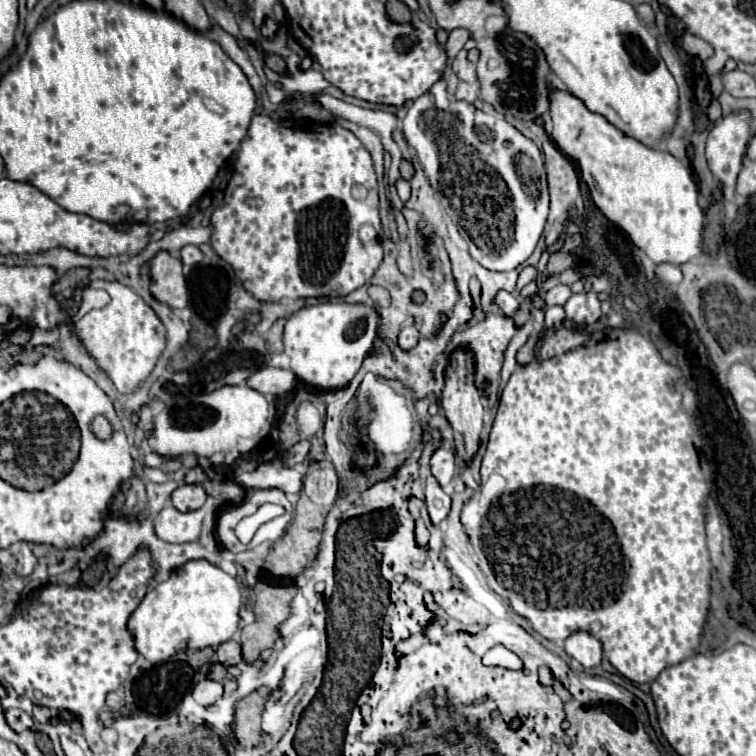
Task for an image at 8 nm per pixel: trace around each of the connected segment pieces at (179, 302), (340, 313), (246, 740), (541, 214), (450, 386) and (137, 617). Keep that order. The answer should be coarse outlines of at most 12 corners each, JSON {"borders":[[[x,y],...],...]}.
{"borders":[[[166,251],[152,261],[150,291],[172,309],[188,307],[182,261]],[[320,303],[284,327],[296,377],[344,389],[376,351],[380,315]],[[272,689],[242,699],[236,707],[240,745],[262,743],[264,705]],[[448,101],[404,117],[470,255],[512,271],[550,208],[540,149],[502,115]],[[468,353],[446,367],[442,409],[462,467],[480,449],[482,401]],[[188,561],[130,615],[136,651],[218,647],[238,631],[242,583]]]}

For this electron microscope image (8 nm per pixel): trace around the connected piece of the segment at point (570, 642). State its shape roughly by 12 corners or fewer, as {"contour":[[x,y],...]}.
{"contour":[[590,633],[570,635],[564,649],[584,669],[602,663],[602,643]]}

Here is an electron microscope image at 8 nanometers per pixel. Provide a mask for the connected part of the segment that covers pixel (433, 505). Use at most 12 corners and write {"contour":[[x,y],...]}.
{"contour":[[432,475],[426,477],[430,521],[442,523],[450,513],[450,497]]}

